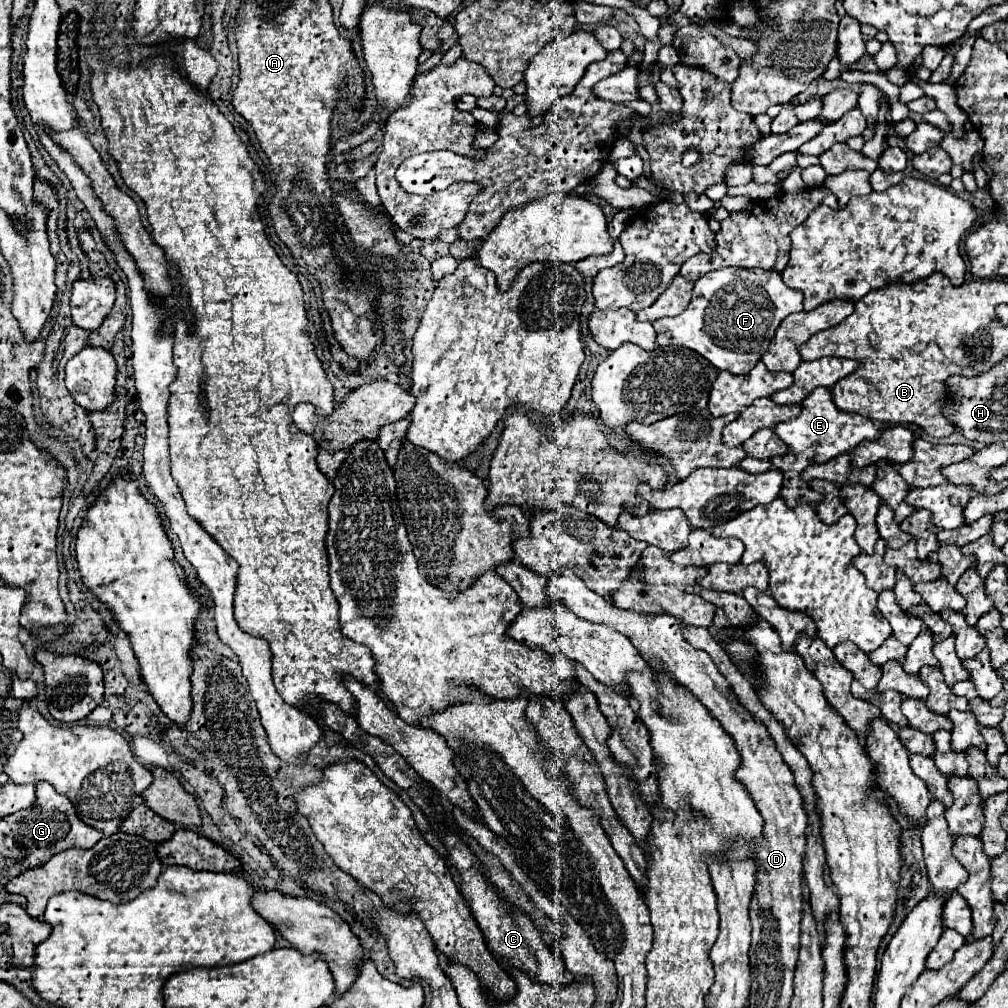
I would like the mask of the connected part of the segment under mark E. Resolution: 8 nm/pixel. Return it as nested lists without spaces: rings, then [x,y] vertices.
[[[814,390],[814,394],[808,394],[800,406],[802,406],[800,414],[796,418],[780,422],[774,428],[774,432],[796,454],[804,452],[810,446],[816,446],[814,462],[818,462],[818,464],[824,464],[830,458],[840,456],[840,454],[850,454],[864,440],[880,438],[880,430],[874,426],[874,422],[870,418],[848,414],[848,412],[838,412],[838,408],[832,402],[830,390]]]

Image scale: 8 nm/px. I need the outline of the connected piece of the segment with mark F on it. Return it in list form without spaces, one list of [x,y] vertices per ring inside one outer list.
[[[722,268],[696,280],[692,300],[682,314],[674,318],[660,318],[654,322],[656,344],[684,346],[706,358],[716,370],[730,370],[730,374],[748,374],[760,362],[760,356],[768,350],[768,344],[780,322],[794,312],[802,312],[802,294],[790,290],[782,282],[782,276],[778,272]]]

